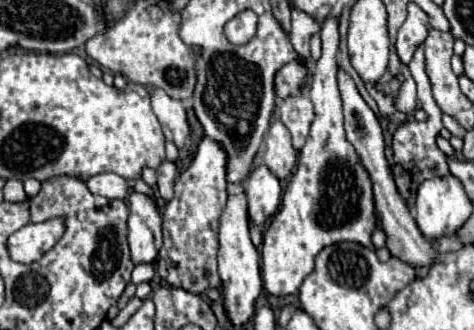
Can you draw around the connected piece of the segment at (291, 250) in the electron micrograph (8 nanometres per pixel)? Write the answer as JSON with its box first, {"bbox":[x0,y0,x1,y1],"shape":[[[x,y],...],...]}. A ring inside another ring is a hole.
{"bbox":[262,19,378,297],"shape":[[[326,19],[320,37],[322,57],[316,61],[308,93],[316,109],[316,119],[312,121],[306,143],[298,153],[298,167],[290,175],[280,209],[270,223],[270,229],[264,231],[262,281],[266,291],[276,297],[292,295],[300,289],[306,275],[314,269],[314,257],[326,245],[360,237],[360,245],[370,249],[374,247],[372,233],[378,227],[370,175],[362,169],[362,161],[358,161],[358,153],[354,153],[354,147],[346,141],[344,133],[342,99],[336,85],[338,23]]]}

